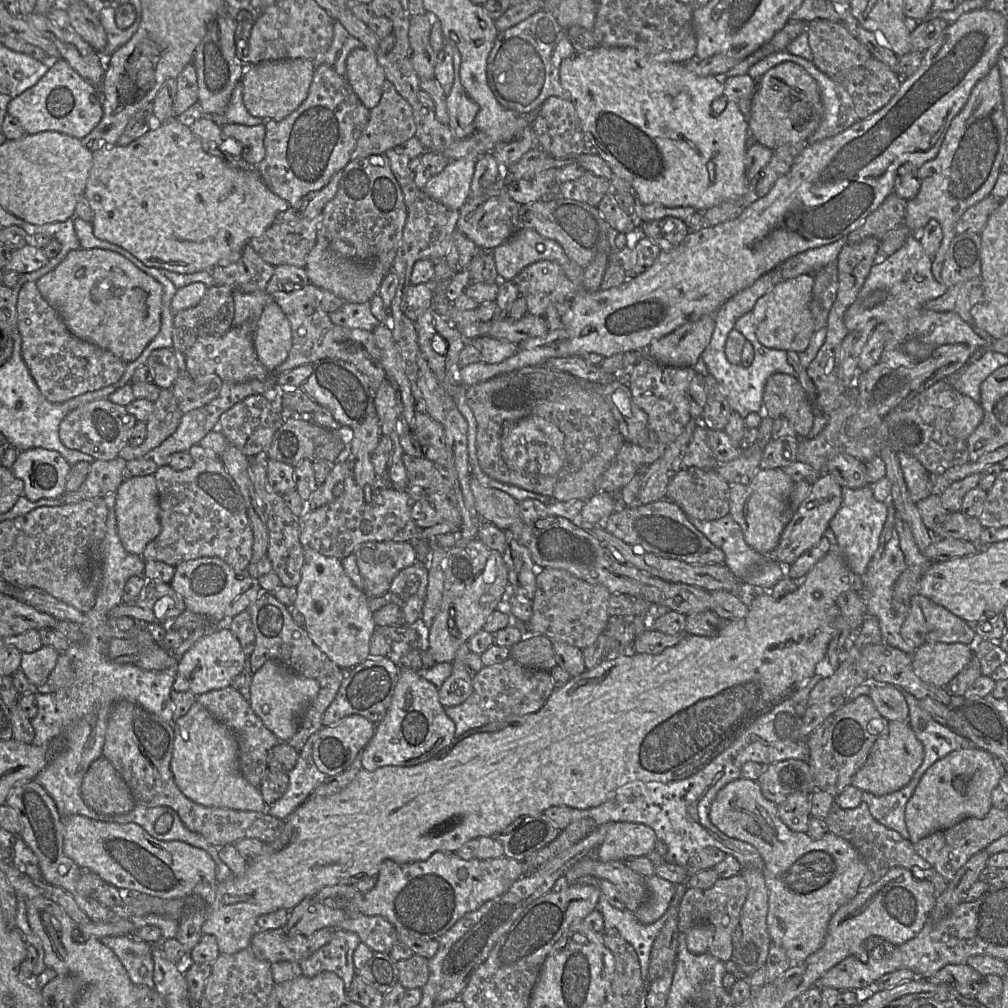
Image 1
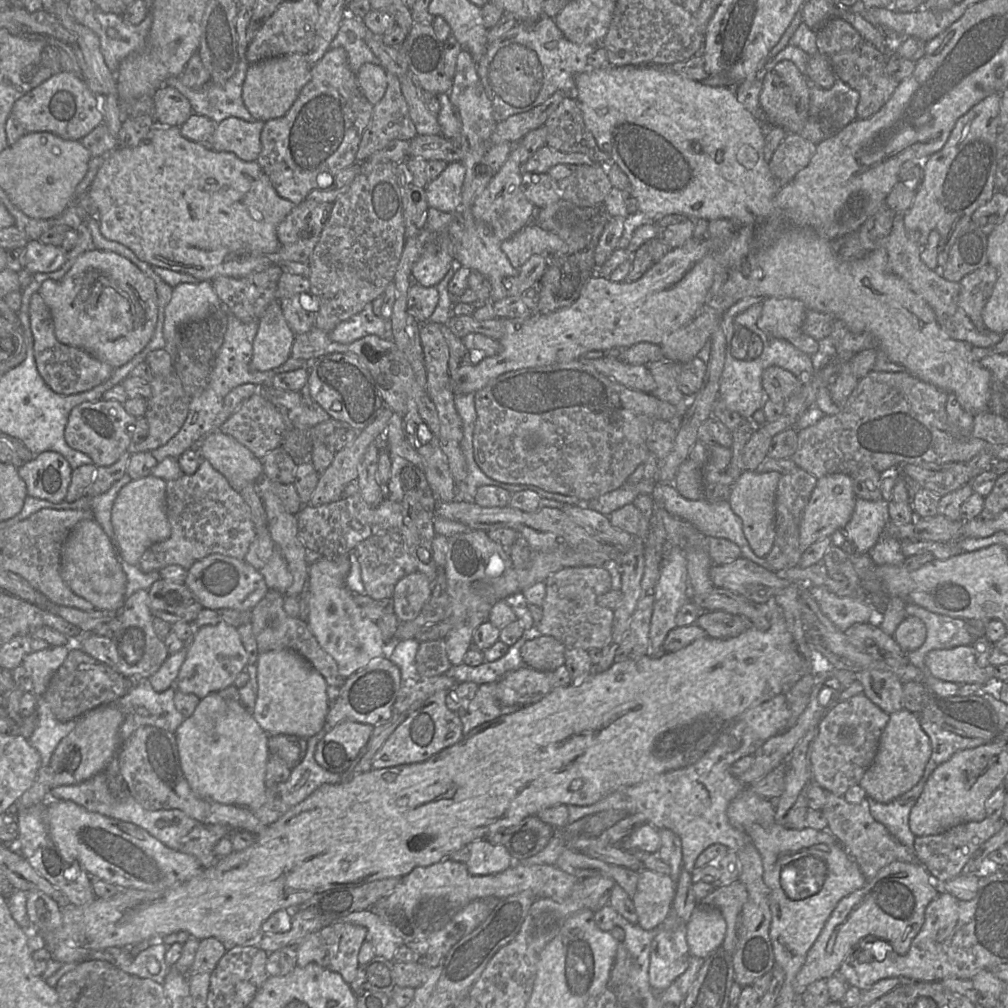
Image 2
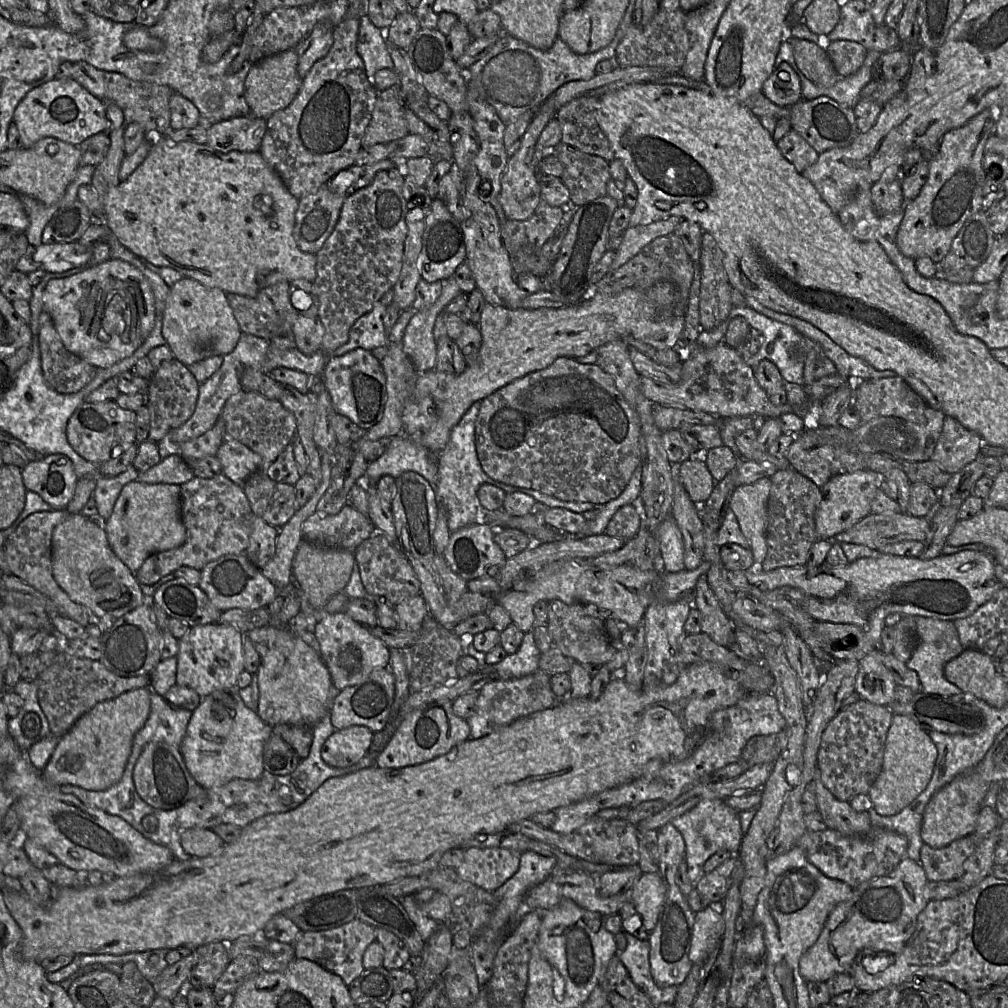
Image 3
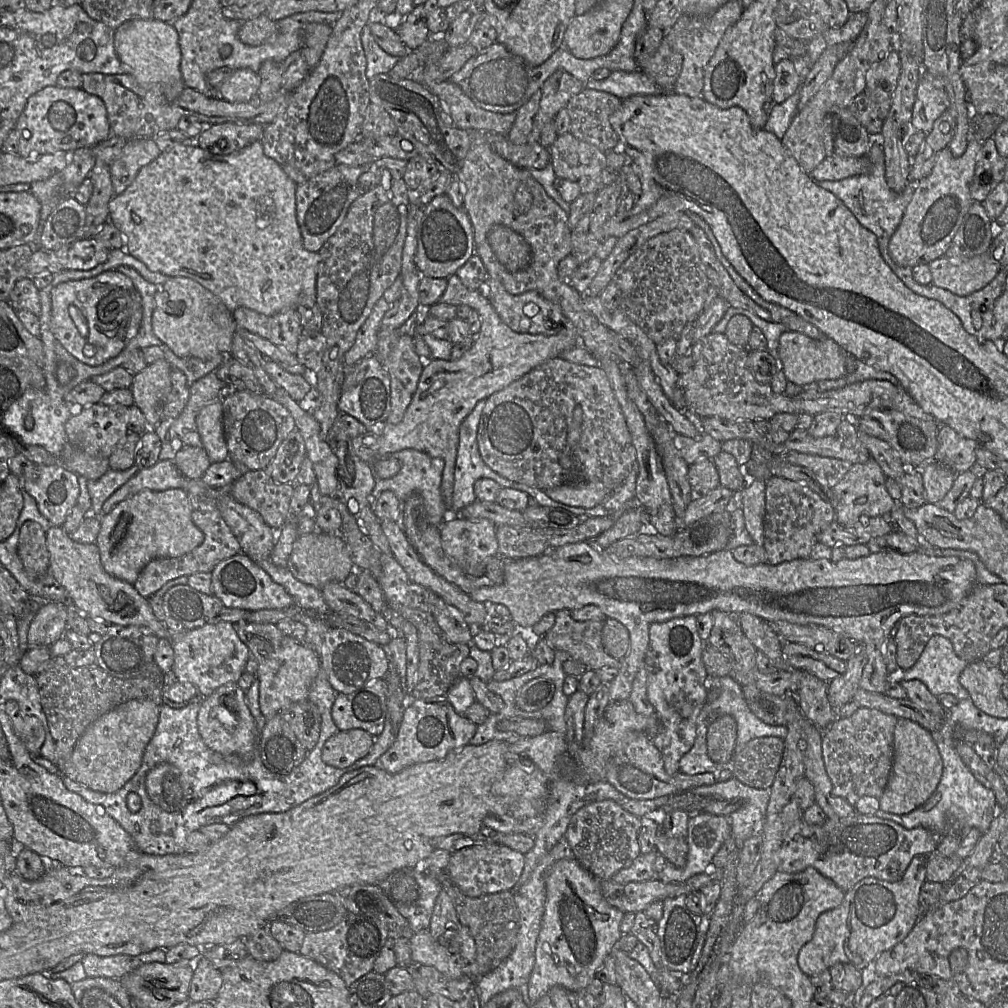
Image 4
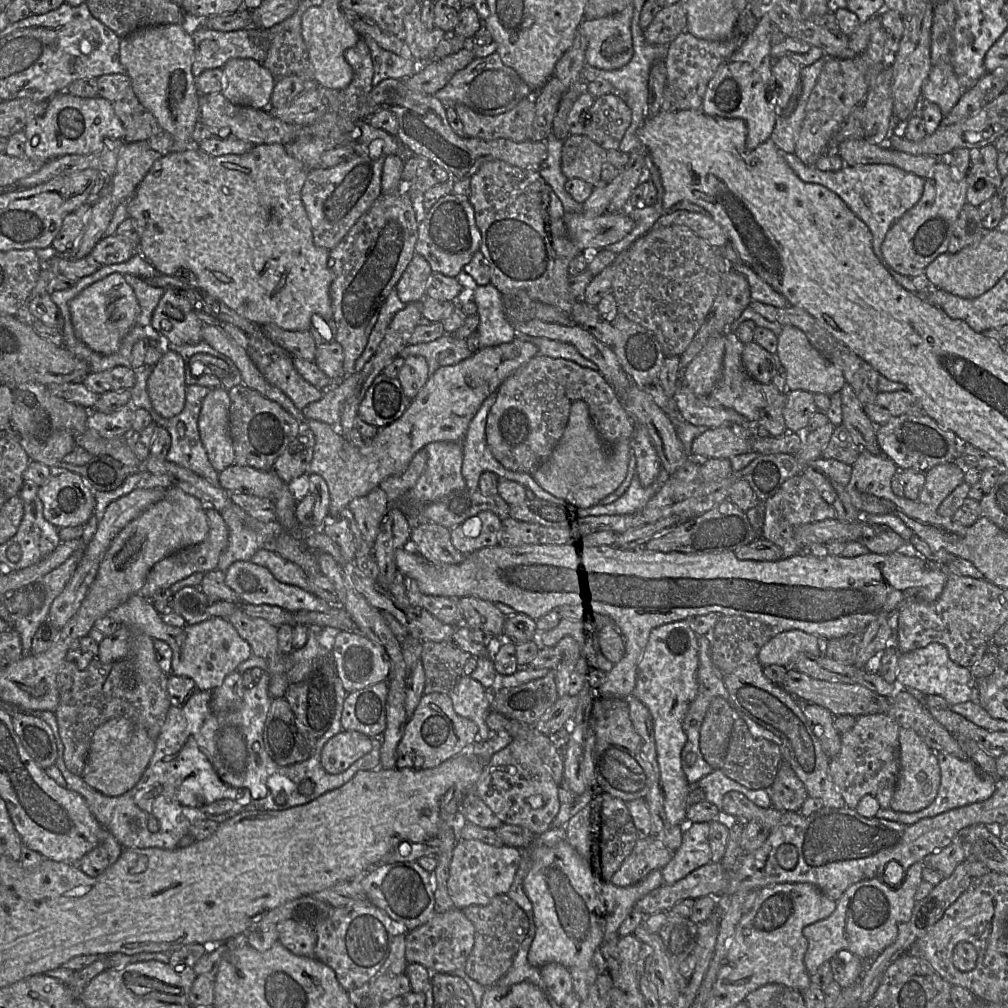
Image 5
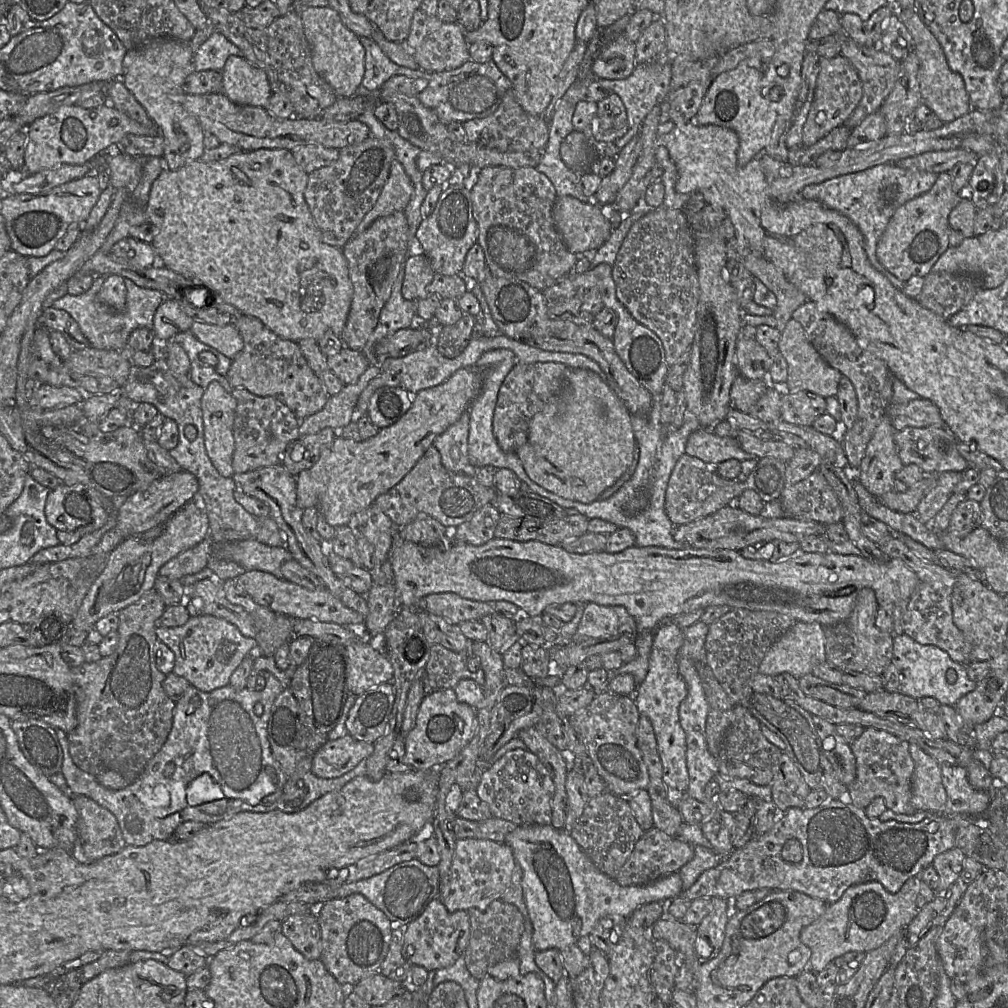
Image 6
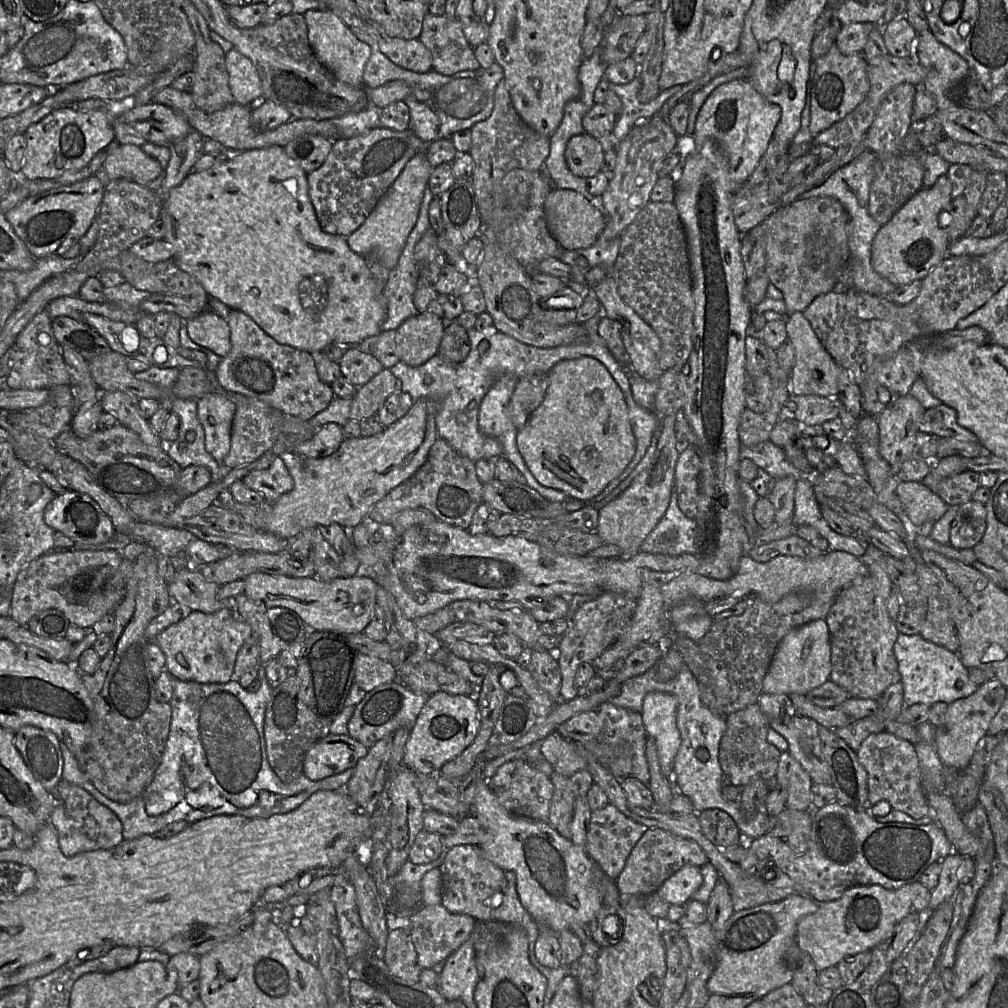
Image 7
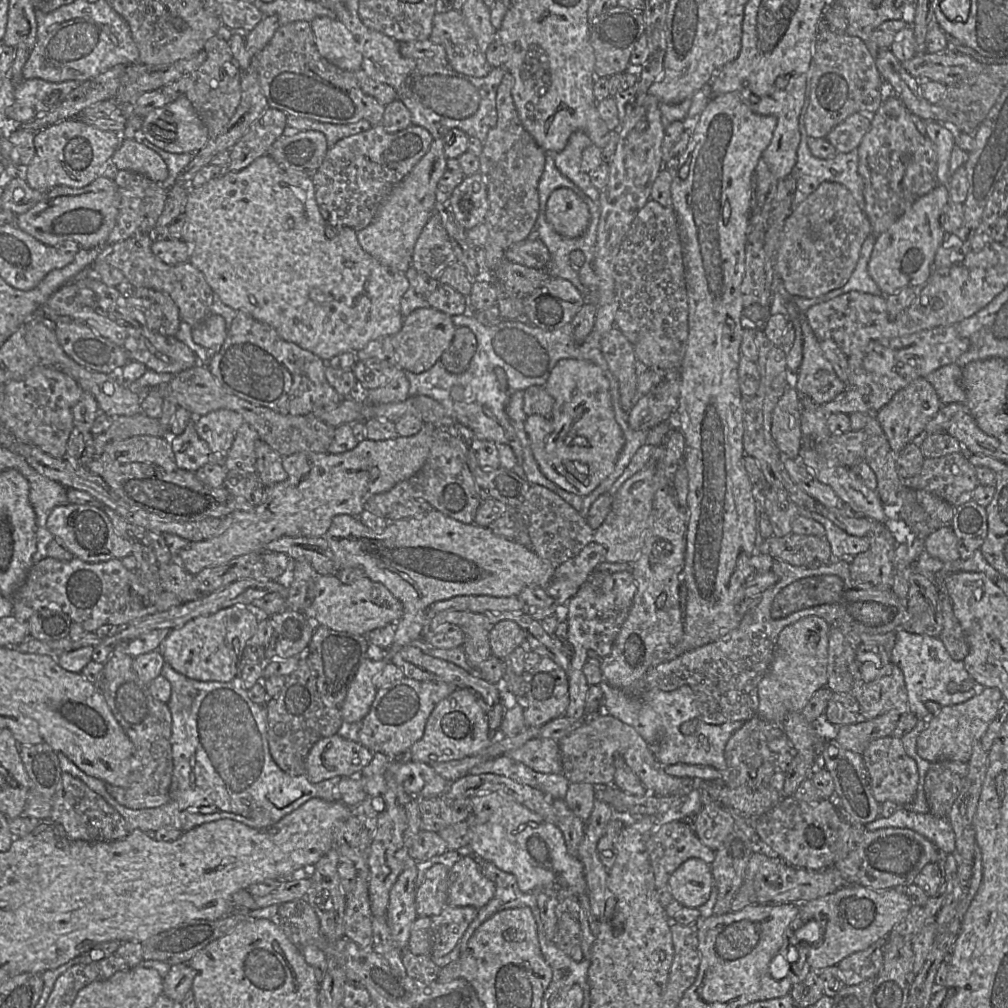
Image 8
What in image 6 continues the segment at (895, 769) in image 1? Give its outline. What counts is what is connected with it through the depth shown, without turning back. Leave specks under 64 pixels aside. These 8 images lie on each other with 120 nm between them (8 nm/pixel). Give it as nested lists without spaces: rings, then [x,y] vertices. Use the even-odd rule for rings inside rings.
[[[910,743],[909,752],[914,761],[911,804],[917,811],[943,812],[947,794],[940,763],[915,743]]]

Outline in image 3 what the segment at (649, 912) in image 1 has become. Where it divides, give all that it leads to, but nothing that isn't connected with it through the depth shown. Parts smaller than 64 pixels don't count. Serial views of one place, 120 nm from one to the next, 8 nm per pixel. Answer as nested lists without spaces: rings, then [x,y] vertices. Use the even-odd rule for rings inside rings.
[[[642,873],[630,889],[630,900],[641,916],[643,928],[651,932],[666,897],[666,885],[659,873]]]

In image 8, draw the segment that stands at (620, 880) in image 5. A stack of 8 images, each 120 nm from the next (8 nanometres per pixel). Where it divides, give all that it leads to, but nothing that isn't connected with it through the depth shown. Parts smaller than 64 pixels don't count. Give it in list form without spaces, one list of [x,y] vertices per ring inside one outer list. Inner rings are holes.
[[[669,816],[659,817],[659,820],[660,824],[654,829],[647,841],[647,851],[656,889],[667,885],[672,873],[689,858],[699,858],[709,865],[715,859],[715,851],[700,841],[689,820],[669,819]]]

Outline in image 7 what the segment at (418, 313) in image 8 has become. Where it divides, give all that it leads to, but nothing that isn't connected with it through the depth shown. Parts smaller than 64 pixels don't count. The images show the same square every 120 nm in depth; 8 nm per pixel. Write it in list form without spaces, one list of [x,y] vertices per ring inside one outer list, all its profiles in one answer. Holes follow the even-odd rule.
[[[428,310],[406,319],[396,330],[400,361],[417,367],[438,354],[444,329],[442,318]]]

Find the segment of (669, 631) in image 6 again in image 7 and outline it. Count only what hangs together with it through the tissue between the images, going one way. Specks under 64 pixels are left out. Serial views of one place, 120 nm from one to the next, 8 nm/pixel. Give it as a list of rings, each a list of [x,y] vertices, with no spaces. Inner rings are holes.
[[[665,692],[648,693],[642,706],[642,721],[658,752],[662,774],[674,785],[674,761],[681,746],[681,735],[676,724],[678,701]]]

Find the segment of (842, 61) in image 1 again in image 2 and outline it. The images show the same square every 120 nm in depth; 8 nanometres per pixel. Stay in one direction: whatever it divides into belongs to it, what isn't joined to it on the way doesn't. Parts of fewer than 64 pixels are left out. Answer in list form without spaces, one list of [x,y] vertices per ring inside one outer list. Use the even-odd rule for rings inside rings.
[[[838,17],[829,19],[816,32],[818,52],[828,58],[842,51],[852,50],[863,41],[860,33],[850,23]]]

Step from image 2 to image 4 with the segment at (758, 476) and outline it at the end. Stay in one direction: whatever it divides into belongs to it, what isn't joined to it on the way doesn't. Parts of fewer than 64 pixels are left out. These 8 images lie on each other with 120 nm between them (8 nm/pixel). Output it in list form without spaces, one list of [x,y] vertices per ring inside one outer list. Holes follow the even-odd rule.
[[[750,479],[736,494],[736,501],[743,511],[745,529],[753,544],[762,545],[764,539],[765,482]]]

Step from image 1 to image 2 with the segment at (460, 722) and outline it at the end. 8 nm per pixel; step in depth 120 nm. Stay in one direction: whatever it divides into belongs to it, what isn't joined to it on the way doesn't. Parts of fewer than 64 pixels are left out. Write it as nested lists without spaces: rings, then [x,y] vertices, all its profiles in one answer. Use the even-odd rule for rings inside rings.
[[[487,683],[479,685],[467,708],[460,709],[456,713],[462,722],[464,737],[481,724],[514,713],[522,707],[524,706],[502,706],[495,697],[495,683]]]

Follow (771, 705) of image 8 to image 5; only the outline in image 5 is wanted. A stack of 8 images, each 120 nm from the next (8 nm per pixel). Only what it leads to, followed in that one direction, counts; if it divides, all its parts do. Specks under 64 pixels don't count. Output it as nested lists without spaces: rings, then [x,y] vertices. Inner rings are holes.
[[[801,630],[778,632],[760,650],[757,658],[762,667],[782,665],[792,667],[796,657],[803,652],[822,654],[823,641]]]

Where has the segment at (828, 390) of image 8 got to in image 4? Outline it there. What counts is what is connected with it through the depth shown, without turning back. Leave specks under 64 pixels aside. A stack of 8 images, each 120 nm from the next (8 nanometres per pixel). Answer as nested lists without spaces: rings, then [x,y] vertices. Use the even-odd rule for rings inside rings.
[[[791,330],[780,336],[778,353],[785,378],[799,386],[843,377],[846,373],[846,355],[849,354],[830,338],[816,340]]]

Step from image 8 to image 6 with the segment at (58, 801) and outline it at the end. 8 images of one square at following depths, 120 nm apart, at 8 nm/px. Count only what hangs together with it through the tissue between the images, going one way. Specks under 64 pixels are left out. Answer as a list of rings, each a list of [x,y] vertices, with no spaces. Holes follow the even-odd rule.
[[[72,795],[77,811],[77,837],[71,856],[88,865],[119,853],[125,847],[116,817],[106,808],[83,795]]]

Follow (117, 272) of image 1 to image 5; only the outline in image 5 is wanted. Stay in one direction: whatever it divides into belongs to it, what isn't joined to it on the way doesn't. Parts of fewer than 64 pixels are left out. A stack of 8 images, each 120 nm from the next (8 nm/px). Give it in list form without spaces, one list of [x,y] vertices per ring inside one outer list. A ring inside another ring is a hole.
[[[112,273],[86,287],[69,303],[69,309],[76,337],[101,355],[118,351],[123,338],[135,326],[140,315],[134,291],[120,273]]]

